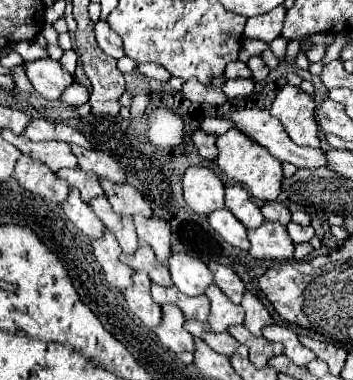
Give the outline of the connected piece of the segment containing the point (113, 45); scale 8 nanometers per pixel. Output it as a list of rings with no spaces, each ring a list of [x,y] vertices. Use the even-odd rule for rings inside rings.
[[[98,21],[96,23],[96,41],[102,47],[104,53],[108,53],[114,59],[122,59],[124,57],[124,49],[122,49],[122,39],[108,27],[106,21]]]

